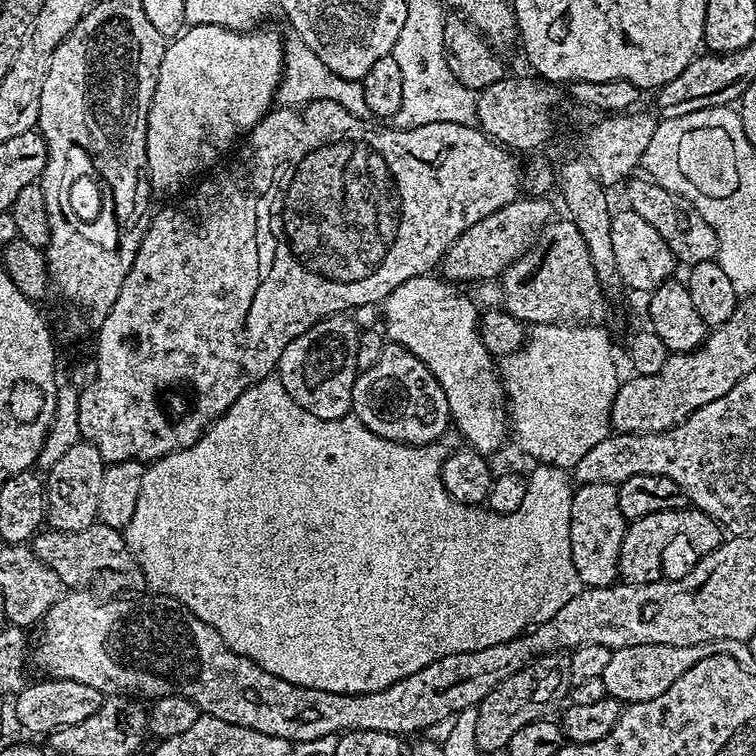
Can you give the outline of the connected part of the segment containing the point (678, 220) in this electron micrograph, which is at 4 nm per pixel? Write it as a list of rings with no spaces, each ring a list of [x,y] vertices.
[[[629,179],[626,184],[626,189],[628,188],[627,207],[631,211],[642,214],[642,218],[646,218],[646,222],[650,222],[650,226],[654,226],[658,234],[662,234],[662,242],[670,246],[673,257],[679,263],[681,260],[685,266],[691,266],[707,260],[716,260],[719,257],[718,234],[708,225],[706,218],[698,214],[698,210],[689,200],[682,198],[682,194],[658,186],[653,180],[636,179]]]

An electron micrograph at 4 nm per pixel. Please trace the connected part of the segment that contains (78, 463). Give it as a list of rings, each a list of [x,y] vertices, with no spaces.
[[[81,439],[59,462],[46,474],[46,491],[48,493],[48,514],[46,524],[48,528],[57,528],[63,532],[77,532],[86,530],[97,523],[98,493],[102,487],[102,474],[106,461],[102,454],[98,454],[98,446]]]

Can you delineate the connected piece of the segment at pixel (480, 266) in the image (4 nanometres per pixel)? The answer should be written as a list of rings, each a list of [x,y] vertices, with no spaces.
[[[532,194],[525,197],[518,196],[511,200],[493,214],[479,219],[458,236],[440,263],[441,273],[446,280],[455,284],[493,281],[501,277],[505,269],[531,247],[529,244],[534,236],[537,237],[543,231],[553,219],[554,213],[547,197]]]

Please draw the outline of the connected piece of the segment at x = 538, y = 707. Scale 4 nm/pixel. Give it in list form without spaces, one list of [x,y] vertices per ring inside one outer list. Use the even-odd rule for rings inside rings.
[[[553,654],[533,660],[525,668],[518,670],[518,674],[506,678],[502,686],[494,686],[494,690],[486,694],[484,701],[476,705],[474,738],[481,753],[503,753],[517,730],[522,730],[522,726],[527,726],[529,722],[538,722],[559,713],[569,696],[568,656]]]

